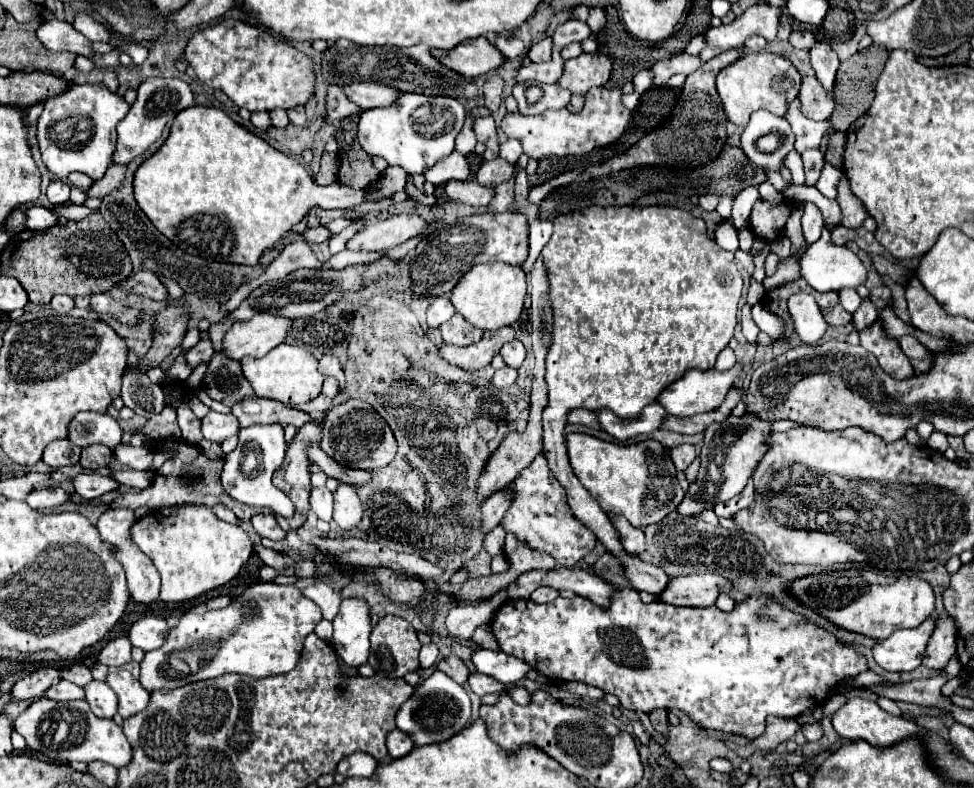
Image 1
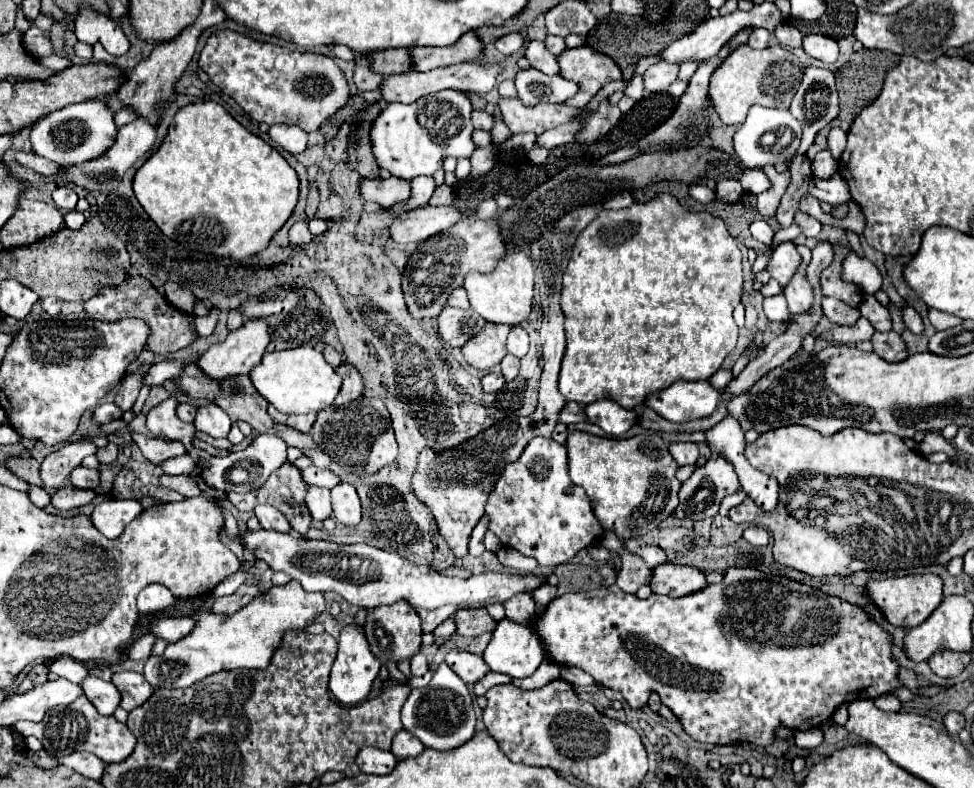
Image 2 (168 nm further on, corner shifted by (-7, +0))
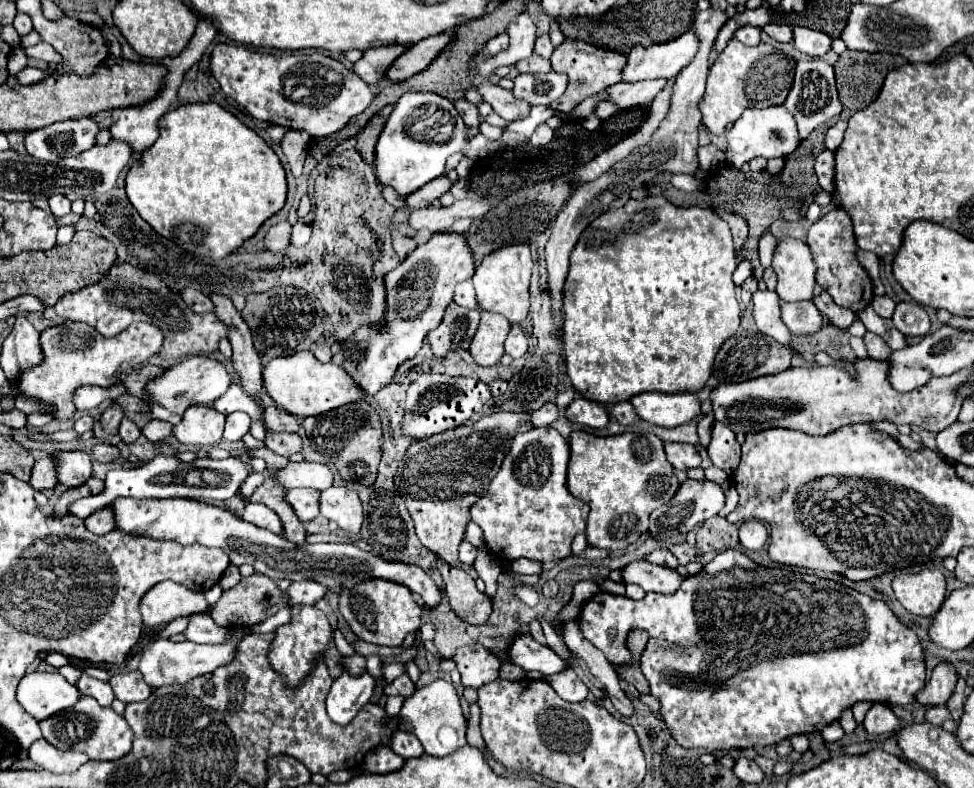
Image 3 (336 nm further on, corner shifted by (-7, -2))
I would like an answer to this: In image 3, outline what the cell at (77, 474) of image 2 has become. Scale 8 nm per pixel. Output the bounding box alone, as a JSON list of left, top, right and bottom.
[49,452,91,488]

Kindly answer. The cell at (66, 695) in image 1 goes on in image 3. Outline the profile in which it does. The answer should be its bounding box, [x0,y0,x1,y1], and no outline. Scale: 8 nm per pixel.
[17,672,81,720]

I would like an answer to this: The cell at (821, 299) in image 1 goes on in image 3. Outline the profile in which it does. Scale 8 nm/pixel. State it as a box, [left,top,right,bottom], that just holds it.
[807,208,873,312]

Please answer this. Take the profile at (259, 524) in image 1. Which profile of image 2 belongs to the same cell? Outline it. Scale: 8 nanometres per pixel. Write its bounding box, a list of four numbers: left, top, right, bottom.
[253,506,291,532]

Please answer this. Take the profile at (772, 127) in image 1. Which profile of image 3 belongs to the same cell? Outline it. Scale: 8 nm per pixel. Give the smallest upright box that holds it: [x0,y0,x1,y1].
[727,106,799,168]

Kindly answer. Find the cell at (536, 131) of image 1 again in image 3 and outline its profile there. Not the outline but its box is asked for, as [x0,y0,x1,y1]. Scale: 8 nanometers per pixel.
[477,82,529,120]

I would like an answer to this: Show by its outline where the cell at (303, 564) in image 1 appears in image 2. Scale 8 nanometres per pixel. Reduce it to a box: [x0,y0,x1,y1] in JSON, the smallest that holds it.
[145,582,323,690]

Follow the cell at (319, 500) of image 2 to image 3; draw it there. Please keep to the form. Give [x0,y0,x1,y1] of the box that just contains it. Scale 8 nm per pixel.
[285,488,319,522]

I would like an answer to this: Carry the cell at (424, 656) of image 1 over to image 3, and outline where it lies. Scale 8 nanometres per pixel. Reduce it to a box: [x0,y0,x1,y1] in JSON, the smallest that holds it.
[383,674,415,698]

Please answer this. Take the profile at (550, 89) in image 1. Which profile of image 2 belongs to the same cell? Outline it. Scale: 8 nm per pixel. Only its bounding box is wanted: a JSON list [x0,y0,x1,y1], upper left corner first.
[515,68,577,106]

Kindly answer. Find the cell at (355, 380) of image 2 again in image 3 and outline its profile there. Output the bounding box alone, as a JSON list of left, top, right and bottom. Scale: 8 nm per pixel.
[333,234,475,394]

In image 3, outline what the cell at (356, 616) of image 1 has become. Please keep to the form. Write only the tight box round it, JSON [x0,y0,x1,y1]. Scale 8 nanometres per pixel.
[327,672,375,726]

